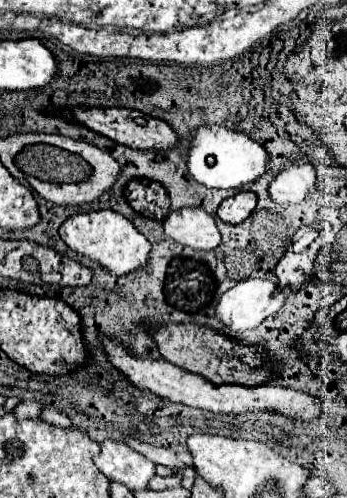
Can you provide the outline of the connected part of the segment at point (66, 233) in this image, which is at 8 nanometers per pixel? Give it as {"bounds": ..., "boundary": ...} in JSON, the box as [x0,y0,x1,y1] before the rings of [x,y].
{"bounds":[59,210,151,276],"boundary":[[[93,210],[93,212],[71,214],[61,224],[59,234],[69,248],[97,260],[115,276],[123,276],[123,274],[135,272],[137,268],[143,268],[151,252],[149,240],[125,216],[121,216],[115,210]]]}

